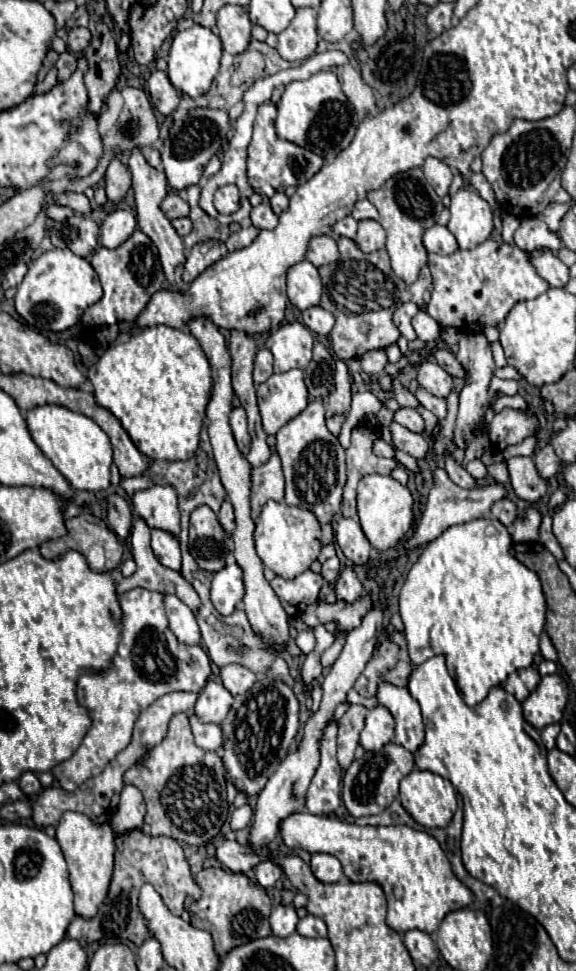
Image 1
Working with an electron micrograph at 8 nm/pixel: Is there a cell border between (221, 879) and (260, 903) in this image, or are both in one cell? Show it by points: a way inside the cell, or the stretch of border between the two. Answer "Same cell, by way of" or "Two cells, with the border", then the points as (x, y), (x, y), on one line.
Same cell, by way of (240, 890)

